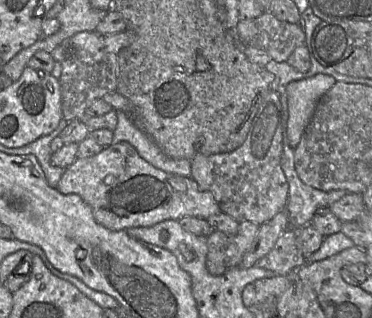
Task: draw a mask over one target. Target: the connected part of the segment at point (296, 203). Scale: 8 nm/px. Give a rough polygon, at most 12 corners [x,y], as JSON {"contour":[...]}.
{"contour":[[285,137],[281,167],[289,193],[290,228],[310,224],[317,209],[348,192],[321,191],[304,184]]}

